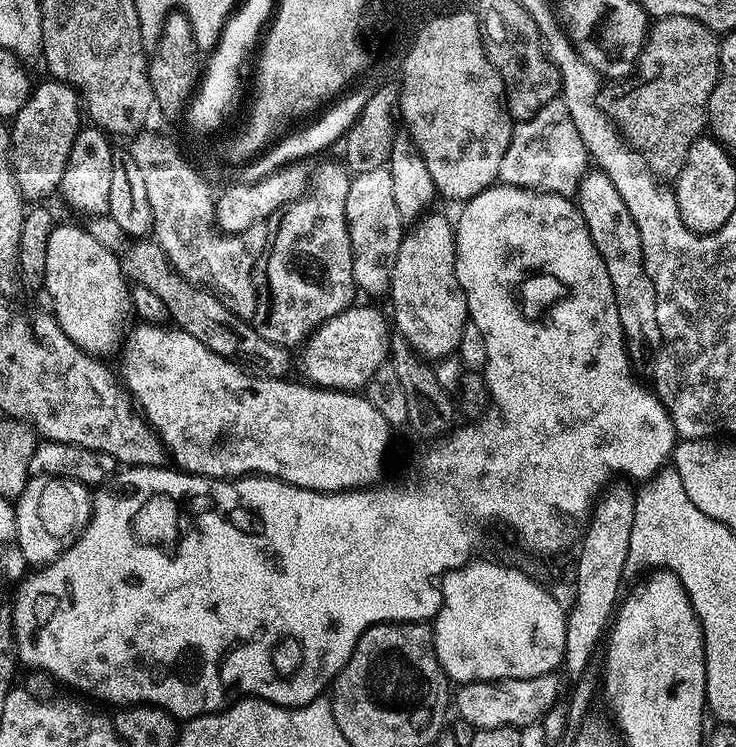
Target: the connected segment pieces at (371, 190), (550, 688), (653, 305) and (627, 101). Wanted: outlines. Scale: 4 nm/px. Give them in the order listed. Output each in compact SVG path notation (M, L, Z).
M387 166L378 170L366 170L366 174L355 174L350 179L350 190L346 193L346 226L350 234L352 247L352 283L368 296L380 296L392 287L394 258L398 258L398 246L406 231L406 222L398 214L398 205L394 202L394 193L390 170Z
M535 676L521 680L474 680L457 687L454 692L454 712L457 717L478 730L494 726L524 729L528 724L540 722L558 700L553 677Z
M599 170L584 173L576 187L574 203L580 209L582 218L590 230L590 238L598 254L602 254L602 262L606 262L606 274L610 274L610 286L614 286L618 322L622 322L629 357L636 362L643 356L651 357L654 349L661 343L658 330L658 302L654 282L650 282L650 274L646 274L638 226L634 226L634 218L630 218L630 210L626 210L622 194L614 190L614 182L610 182L607 174Z
M662 16L651 25L640 56L641 84L628 88L610 107L620 132L643 153L661 177L680 175L686 154L709 127L708 103L720 77L720 40L702 22L685 16Z

